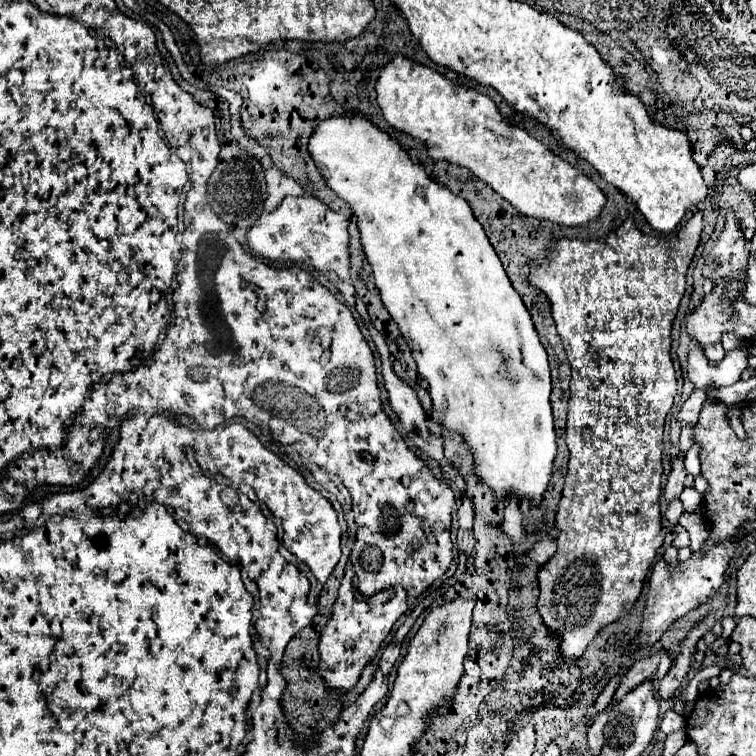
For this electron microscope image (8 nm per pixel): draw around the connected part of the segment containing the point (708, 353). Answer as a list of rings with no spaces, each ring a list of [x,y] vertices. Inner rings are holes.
[[[718,342],[718,344],[710,344],[710,348],[704,348],[704,356],[708,358],[708,362],[720,362],[722,358],[724,358],[724,348],[722,348],[722,344]]]

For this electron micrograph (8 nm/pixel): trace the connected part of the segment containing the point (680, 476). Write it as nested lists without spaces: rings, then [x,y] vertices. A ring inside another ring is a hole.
[[[678,454],[674,460],[672,460],[672,470],[668,474],[668,480],[666,480],[666,488],[664,488],[664,496],[666,500],[674,500],[682,494],[684,490],[684,478],[686,478],[686,470],[684,470],[684,456]]]

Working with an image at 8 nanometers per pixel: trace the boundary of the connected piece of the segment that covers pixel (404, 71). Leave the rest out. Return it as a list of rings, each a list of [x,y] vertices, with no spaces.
[[[400,54],[384,66],[376,92],[382,114],[392,128],[424,142],[432,160],[468,168],[520,214],[562,226],[588,224],[600,216],[606,204],[602,190],[526,130],[508,124],[488,96],[458,86]]]

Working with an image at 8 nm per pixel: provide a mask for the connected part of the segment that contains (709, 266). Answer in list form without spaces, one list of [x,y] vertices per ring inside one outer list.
[[[730,214],[724,220],[722,234],[718,236],[708,256],[704,258],[702,274],[716,288],[722,278],[724,282],[740,280],[742,272],[746,272],[746,264],[748,264],[748,250],[746,250],[744,232],[740,220],[734,214]]]

